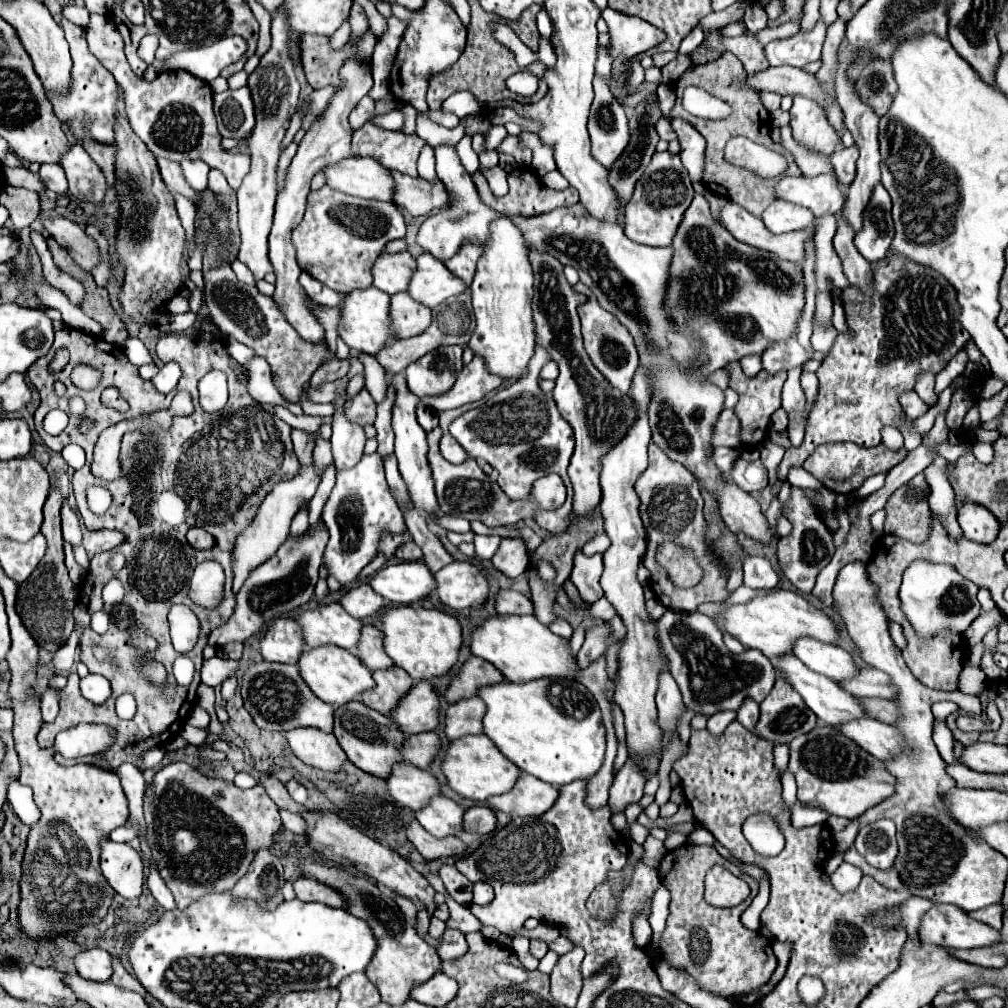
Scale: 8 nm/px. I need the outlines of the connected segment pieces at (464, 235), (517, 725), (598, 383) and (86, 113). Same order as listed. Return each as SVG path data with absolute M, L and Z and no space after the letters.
M451 144L435 146L435 162L437 162L437 176L447 186L451 202L449 202L447 210L441 210L435 216L429 216L421 224L421 228L417 232L417 244L425 252L431 252L435 258L447 260L455 254L455 250L459 250L461 242L465 242L465 240L475 240L475 242L483 244L489 234L489 222L499 216L507 216L507 214L499 214L481 202L477 190L475 190L475 184L471 182L469 172L463 168L463 164L457 156L455 146L451 146Z
M541 678L535 682L501 682L483 686L479 696L487 704L485 734L523 772L553 786L589 780L605 758L605 726L595 696L577 680Z
M535 248L529 250L529 262L533 266L533 320L535 320L535 342L543 346L549 358L559 366L557 386L553 390L553 398L557 402L559 412L571 424L575 432L575 452L569 464L569 478L573 484L573 514L583 518L591 516L595 506L601 502L601 458L619 444L631 424L637 420L637 408L631 396L623 396L617 388L613 388L603 374L593 366L589 360L583 338L581 338L581 324L577 316L577 306L585 302L583 294L575 294L569 282L563 276L563 264L551 254L539 252Z
M63 18L63 30L65 30L65 38L69 40L71 46L71 58L73 58L73 84L71 84L71 94L67 94L67 98L53 98L49 96L49 100L53 102L53 110L57 114L57 118L63 124L73 124L75 126L75 134L83 140L83 134L89 132L97 142L107 142L113 144L115 142L115 114L117 114L117 96L119 96L119 86L113 78L113 74L99 64L99 60L89 52L87 48L87 40L83 38L85 30L71 24L69 20Z

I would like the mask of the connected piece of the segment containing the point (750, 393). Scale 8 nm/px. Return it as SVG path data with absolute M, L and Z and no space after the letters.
M733 362L727 366L731 370L731 380L729 380L729 386L739 394L739 402L735 406L735 412L741 420L741 426L743 426L743 444L747 446L757 446L759 442L765 440L765 434L767 434L767 428L769 428L769 418L771 414L781 406L781 388L783 388L783 382L787 378L787 374L763 374L759 372L757 376L753 378L747 378L739 366L739 362Z

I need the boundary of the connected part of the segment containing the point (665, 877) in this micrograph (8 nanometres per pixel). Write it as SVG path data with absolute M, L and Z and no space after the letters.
M685 844L661 856L659 878L671 892L669 904L669 920L663 932L661 952L673 964L695 976L699 986L711 990L713 994L723 994L727 998L751 992L761 988L777 968L777 958L771 950L771 940L753 932L741 924L743 910L757 896L759 884L751 880L751 876L743 876L743 880L751 886L751 896L733 908L715 908L703 898L703 878L711 866L723 866L735 876L741 876L741 870L725 860L713 846L695 846Z

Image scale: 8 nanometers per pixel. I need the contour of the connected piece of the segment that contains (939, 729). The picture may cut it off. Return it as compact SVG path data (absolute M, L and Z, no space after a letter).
M935 720L933 722L933 742L935 742L941 758L947 764L953 764L955 762L955 758L953 758L953 734L947 728L945 720Z

